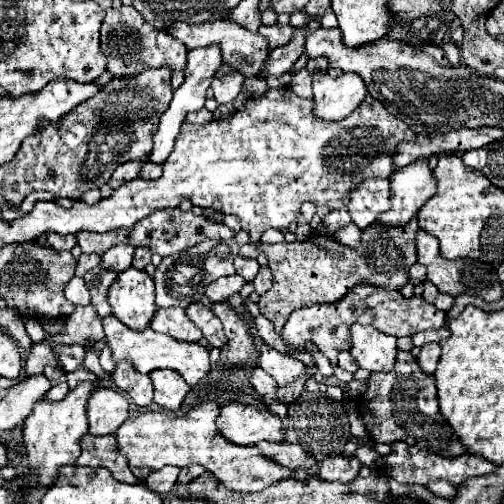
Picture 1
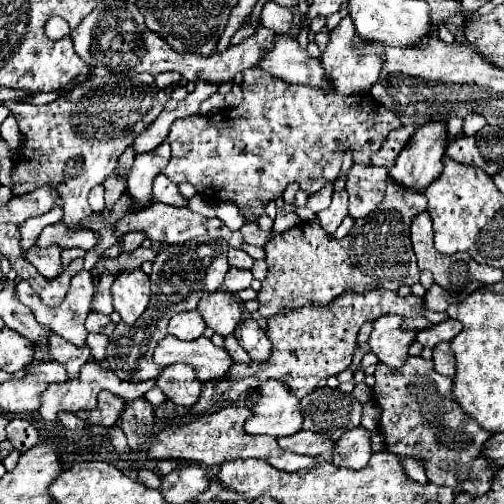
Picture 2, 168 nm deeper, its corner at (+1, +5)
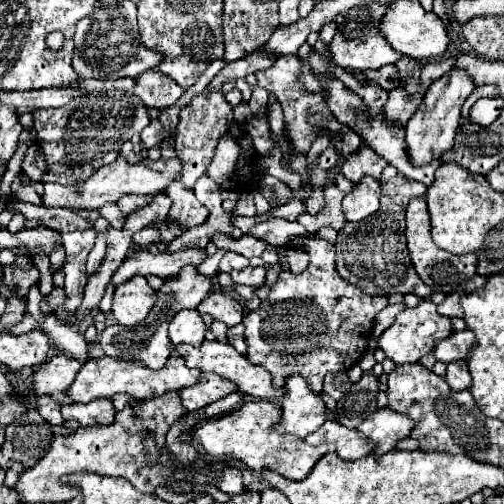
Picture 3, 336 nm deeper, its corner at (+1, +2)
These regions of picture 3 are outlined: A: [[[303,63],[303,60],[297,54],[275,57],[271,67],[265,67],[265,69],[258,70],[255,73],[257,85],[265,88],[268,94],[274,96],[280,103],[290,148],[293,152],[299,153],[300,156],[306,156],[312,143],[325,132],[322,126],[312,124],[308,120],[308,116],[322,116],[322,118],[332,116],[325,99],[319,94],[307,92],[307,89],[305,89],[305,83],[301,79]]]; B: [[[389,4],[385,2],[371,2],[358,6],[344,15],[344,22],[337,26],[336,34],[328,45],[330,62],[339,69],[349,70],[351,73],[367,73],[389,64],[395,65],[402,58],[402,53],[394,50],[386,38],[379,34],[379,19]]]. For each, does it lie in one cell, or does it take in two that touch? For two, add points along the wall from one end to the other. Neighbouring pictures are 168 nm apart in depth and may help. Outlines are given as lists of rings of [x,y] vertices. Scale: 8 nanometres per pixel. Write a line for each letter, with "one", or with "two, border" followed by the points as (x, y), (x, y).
A: one
B: one

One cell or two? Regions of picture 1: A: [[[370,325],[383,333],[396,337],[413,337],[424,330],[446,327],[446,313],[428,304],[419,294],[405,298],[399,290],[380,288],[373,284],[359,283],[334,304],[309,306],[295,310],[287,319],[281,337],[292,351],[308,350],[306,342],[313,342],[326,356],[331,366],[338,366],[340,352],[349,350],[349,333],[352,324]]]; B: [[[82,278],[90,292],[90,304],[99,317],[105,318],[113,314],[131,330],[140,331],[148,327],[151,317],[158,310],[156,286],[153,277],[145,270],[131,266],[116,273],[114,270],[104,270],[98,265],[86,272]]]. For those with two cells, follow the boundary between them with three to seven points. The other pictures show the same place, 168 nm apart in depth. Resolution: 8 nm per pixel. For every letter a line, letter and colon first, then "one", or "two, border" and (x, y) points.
A: one
B: two, border (118, 273), (110, 283), (105, 296), (112, 313)

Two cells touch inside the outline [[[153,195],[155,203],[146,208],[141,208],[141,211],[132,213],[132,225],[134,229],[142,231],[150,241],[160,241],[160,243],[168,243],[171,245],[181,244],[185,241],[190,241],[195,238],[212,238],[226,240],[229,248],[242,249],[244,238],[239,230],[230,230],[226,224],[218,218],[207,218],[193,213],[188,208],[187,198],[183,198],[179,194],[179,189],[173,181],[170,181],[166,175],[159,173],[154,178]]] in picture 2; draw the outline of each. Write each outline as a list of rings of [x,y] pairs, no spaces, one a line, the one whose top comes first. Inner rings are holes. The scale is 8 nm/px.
[[[159,173],[154,178],[153,195],[155,202],[163,202],[165,205],[171,205],[173,207],[188,208],[189,199],[183,198],[179,194],[177,185],[173,181],[170,181],[163,173]]]
[[[163,202],[151,203],[146,208],[141,208],[141,211],[132,213],[132,225],[134,229],[142,231],[150,241],[166,242],[171,245],[201,237],[226,240],[229,248],[242,249],[244,243],[242,233],[239,230],[230,230],[221,219],[203,217],[190,209],[165,205]]]

